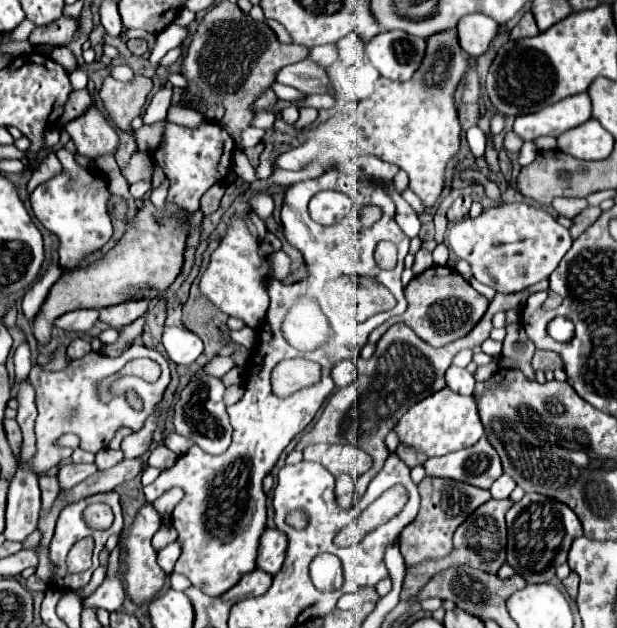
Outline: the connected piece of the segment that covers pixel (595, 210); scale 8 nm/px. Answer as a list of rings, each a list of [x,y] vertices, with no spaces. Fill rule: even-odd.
[[[587,207],[587,209],[583,209],[583,211],[573,219],[573,225],[571,225],[571,229],[569,229],[571,237],[577,239],[591,223],[595,223],[595,219],[597,219],[599,215],[601,215],[601,209],[599,209],[599,207]]]

